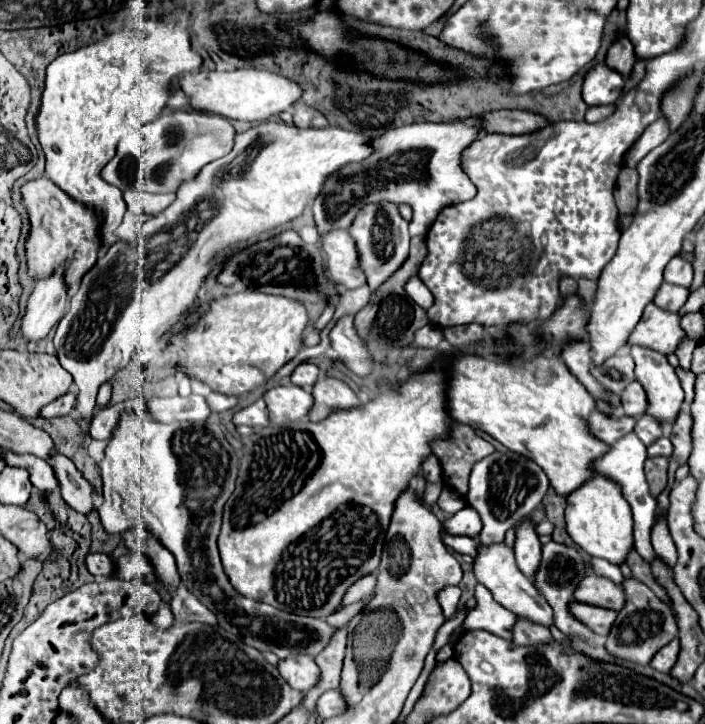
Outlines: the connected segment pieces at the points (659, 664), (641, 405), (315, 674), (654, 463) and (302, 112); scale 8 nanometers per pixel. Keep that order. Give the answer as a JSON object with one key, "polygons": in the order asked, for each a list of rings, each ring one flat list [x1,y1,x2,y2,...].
{"polygons":[[[671,640,671,644,663,646,651,660,651,668,655,668,657,672,669,672,673,668,673,664,677,662,679,656,679,640]],[[637,380,631,382,623,390,623,394,621,394,621,406,623,406,623,412,627,416,633,416,633,418,637,418,637,416,641,416,645,412,647,398,645,398,645,390,641,388,641,384]],[[305,654,279,660,277,670,291,688,295,688,303,694,307,694,313,686,317,686,319,678,321,678,321,672,319,672,319,666,315,664,315,660]],[[653,456,645,460,645,478,651,490,651,496,657,498,667,484,667,458]],[[299,102,295,106,293,122,299,128,311,128,311,126,313,128,325,128,325,126,329,126,327,124,327,118,319,110,315,110,315,108,311,108,309,104,303,104,303,102]]]}

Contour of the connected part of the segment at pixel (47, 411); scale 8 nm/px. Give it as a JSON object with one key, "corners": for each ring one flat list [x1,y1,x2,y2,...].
{"corners":[[67,392,67,394,61,396,59,400,53,400,51,404,43,406,43,408,39,410,39,416,43,416,43,418,65,416,65,414,69,414,69,412,73,410,73,406,75,406,75,392]]}

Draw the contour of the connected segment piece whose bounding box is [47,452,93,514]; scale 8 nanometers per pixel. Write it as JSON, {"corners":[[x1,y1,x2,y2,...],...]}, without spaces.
{"corners":[[57,454,51,456,51,460,47,460,55,472,55,478,59,480,59,490,63,500,77,512,81,514,89,514,93,510,93,502,91,502,91,484,79,474,79,470,75,468,75,464]]}

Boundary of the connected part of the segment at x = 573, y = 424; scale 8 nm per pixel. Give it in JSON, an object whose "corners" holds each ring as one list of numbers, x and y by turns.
{"corners":[[469,354,469,356,459,356,451,364,449,372,451,372,451,382,447,384,447,398,449,398,451,418,459,424,483,430,495,440,499,440,511,452,531,458,535,464,543,468,543,472,551,482,551,488,557,494,567,496,575,492,575,488,581,488,587,480,599,476,599,472,593,468,593,462,599,460,603,454,607,454,609,446,605,446,601,440,595,440,595,436,591,436,587,428,587,416,595,410,595,400,567,370,561,358,539,356,523,364,509,364]]}

